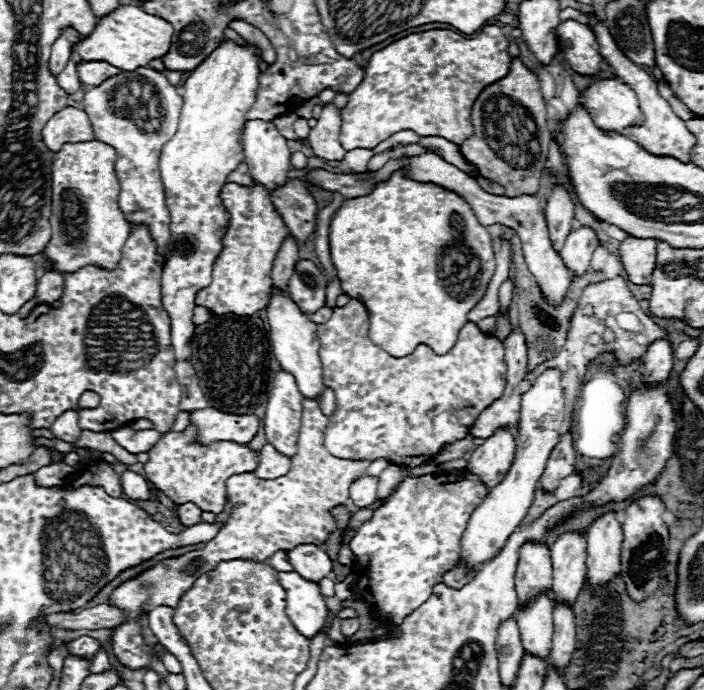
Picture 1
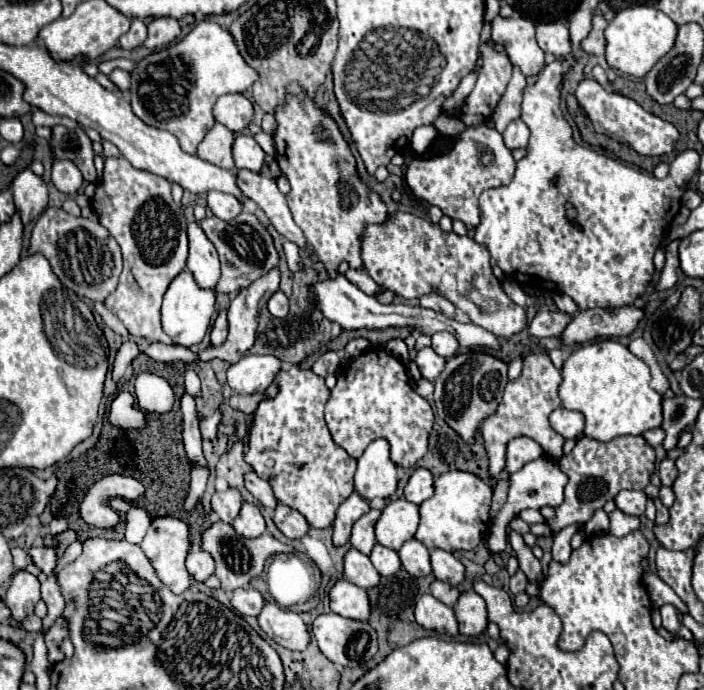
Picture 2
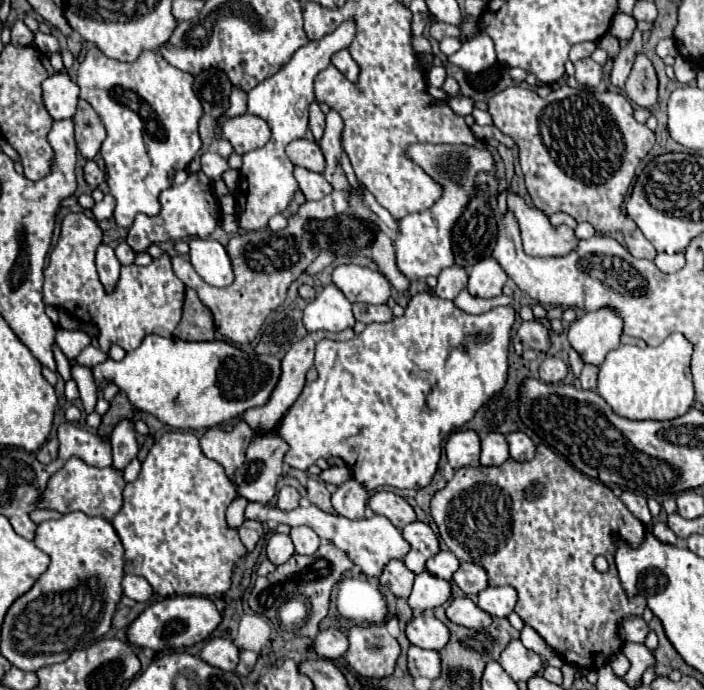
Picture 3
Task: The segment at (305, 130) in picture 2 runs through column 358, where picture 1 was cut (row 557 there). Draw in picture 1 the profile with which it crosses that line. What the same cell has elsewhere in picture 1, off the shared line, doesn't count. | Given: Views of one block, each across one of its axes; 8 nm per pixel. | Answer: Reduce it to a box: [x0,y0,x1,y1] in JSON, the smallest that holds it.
[112,399,368,670]

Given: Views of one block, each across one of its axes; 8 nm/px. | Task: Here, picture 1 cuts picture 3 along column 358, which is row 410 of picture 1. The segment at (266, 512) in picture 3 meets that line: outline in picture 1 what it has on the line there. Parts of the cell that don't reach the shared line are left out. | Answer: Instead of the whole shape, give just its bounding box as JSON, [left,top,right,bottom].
[458,368,566,570]

